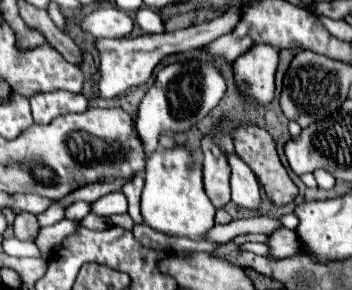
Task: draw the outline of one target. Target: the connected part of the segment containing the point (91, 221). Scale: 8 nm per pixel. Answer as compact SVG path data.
M89 213L80 221L80 224L82 227L86 227L86 229L96 229L96 231L102 231L102 229L112 226L108 217L97 216L94 213Z

